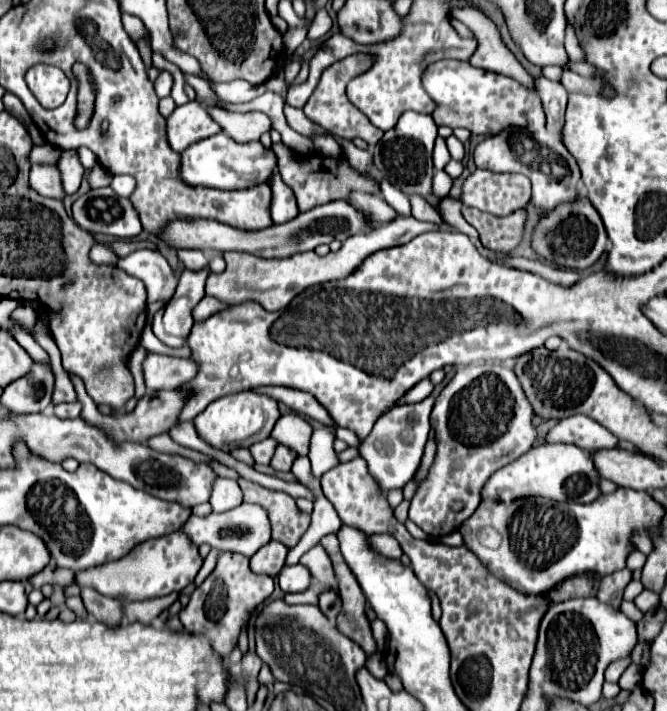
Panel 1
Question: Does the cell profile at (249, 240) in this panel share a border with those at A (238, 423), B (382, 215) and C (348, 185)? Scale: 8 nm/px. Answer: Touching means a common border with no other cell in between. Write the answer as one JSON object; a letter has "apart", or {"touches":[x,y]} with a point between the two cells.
{"A":"apart","B":{"touches":[360,209]},"C":{"touches":[322,204]}}

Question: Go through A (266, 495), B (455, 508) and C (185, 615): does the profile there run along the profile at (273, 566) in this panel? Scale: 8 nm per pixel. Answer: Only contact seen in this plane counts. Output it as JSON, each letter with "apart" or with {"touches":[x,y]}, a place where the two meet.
{"A":{"touches":[282,543]},"B":"apart","C":{"touches":[257,572]}}

